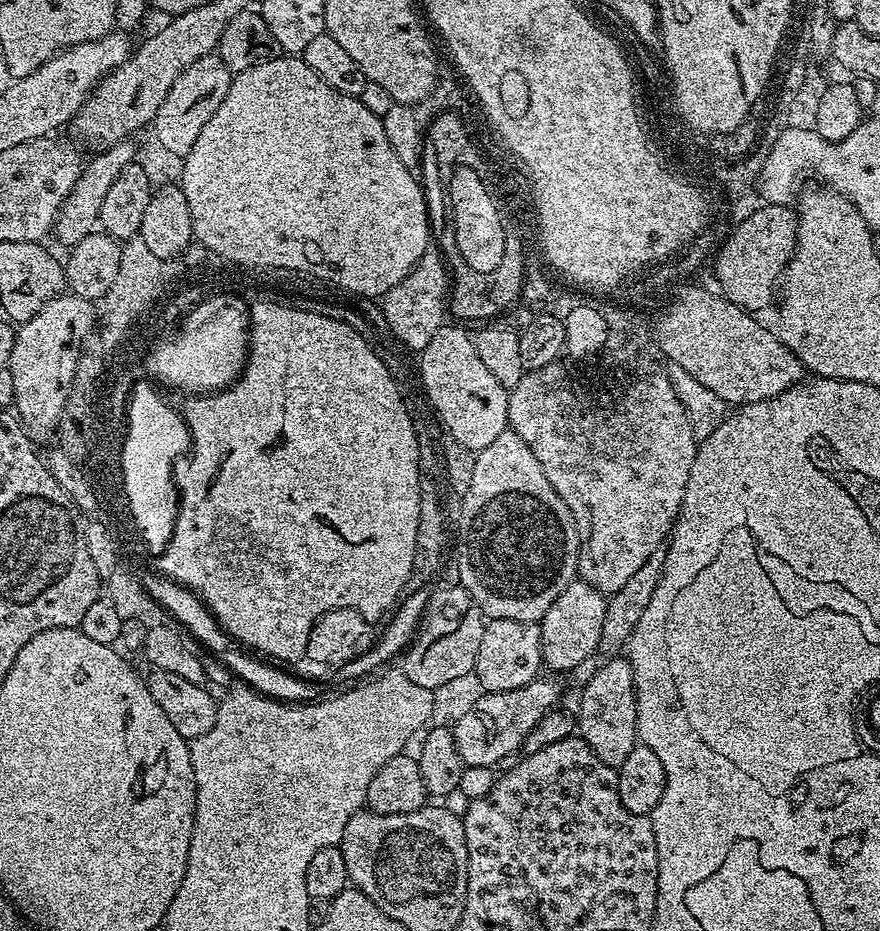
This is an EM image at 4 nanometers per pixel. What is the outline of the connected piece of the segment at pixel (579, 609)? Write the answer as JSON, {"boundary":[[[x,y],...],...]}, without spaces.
{"boundary":[[[577,578],[573,580],[558,598],[554,598],[554,606],[546,610],[546,614],[539,620],[542,634],[542,661],[556,672],[568,674],[578,662],[597,655],[602,638],[602,620],[606,618],[608,605],[605,593],[584,583]]]}

